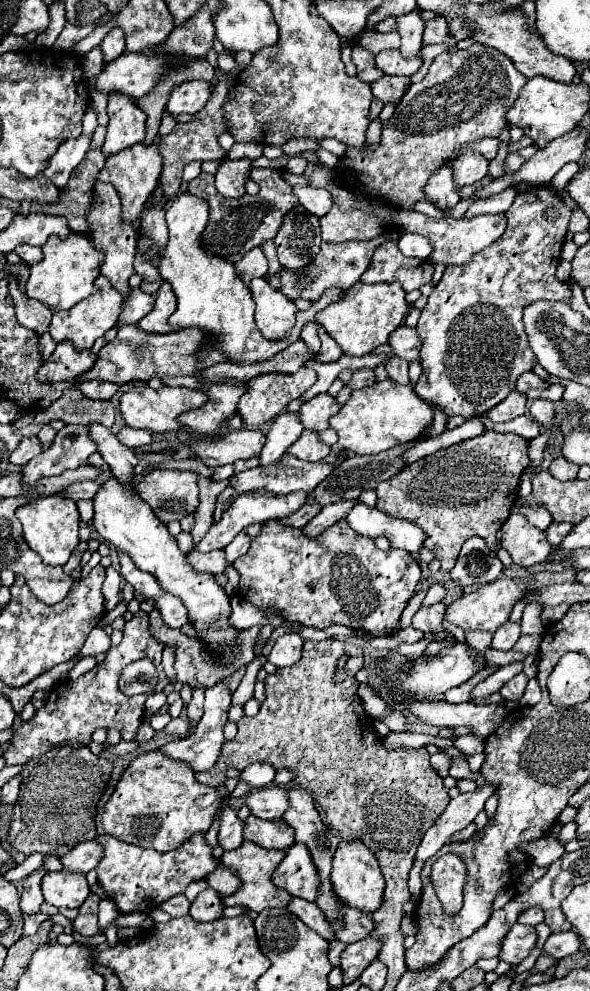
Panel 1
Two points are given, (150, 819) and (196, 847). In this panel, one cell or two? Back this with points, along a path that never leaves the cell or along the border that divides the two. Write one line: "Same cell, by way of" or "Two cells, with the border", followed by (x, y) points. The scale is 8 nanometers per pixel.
Two cells, with the border (115, 837), (120, 841), (138, 845), (138, 847), (168, 852), (177, 849), (182, 843), (188, 842), (188, 839), (191, 839), (195, 834), (204, 834)

